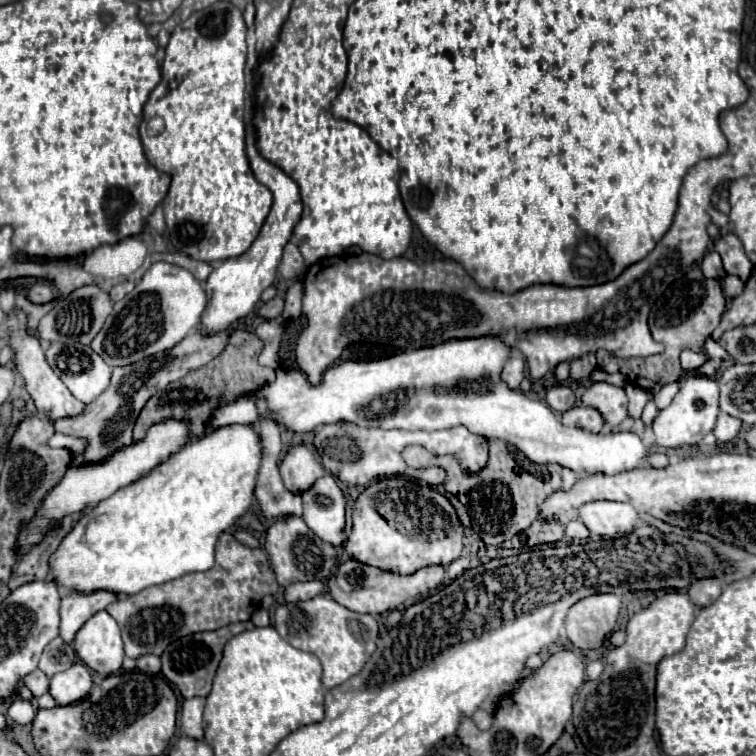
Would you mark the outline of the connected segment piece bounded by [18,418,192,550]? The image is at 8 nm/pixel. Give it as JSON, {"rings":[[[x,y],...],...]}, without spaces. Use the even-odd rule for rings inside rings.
{"rings":[[[166,420],[166,422],[158,422],[154,424],[146,438],[128,446],[128,448],[122,448],[118,452],[114,452],[106,462],[102,464],[88,464],[88,466],[72,466],[66,476],[60,480],[60,484],[50,490],[46,496],[44,496],[44,502],[38,510],[38,514],[30,520],[30,524],[26,524],[22,528],[22,534],[20,534],[20,540],[18,540],[18,548],[22,550],[28,550],[32,544],[40,542],[42,536],[44,536],[44,530],[50,526],[56,526],[60,524],[60,520],[66,516],[66,514],[72,514],[72,512],[78,512],[78,510],[88,510],[88,508],[94,508],[96,504],[100,504],[104,498],[112,496],[116,490],[136,482],[138,478],[142,478],[144,474],[148,474],[154,466],[158,466],[160,462],[168,460],[172,454],[176,454],[178,450],[182,450],[188,442],[192,442],[188,438],[188,424],[186,420]]]}

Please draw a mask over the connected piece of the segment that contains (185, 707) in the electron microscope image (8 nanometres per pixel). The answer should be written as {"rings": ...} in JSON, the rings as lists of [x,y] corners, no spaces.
{"rings":[[[190,698],[182,702],[182,714],[180,714],[180,730],[184,736],[202,740],[204,728],[202,728],[202,710],[204,710],[204,698]]]}

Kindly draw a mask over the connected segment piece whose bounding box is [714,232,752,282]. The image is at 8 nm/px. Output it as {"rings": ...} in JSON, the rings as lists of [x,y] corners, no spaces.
{"rings":[[[732,232],[722,234],[714,242],[714,250],[722,256],[722,264],[724,264],[726,274],[734,274],[744,282],[748,280],[750,270],[752,270],[752,262],[748,260],[744,246],[742,246],[742,242],[738,240],[736,234],[732,234]]]}

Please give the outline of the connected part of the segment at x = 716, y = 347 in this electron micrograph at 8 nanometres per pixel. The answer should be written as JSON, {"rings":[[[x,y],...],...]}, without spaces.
{"rings":[[[712,336],[706,338],[706,342],[704,342],[704,352],[706,352],[708,356],[712,356],[712,358],[720,358],[720,360],[726,360],[726,358],[728,358],[726,350],[724,350]]]}

